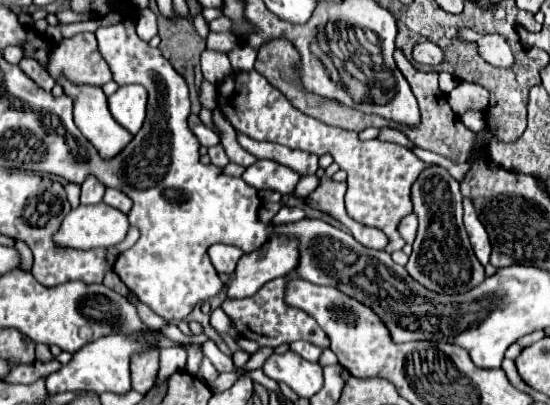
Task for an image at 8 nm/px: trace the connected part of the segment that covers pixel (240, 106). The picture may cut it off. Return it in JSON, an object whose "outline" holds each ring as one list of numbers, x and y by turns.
{"outline":[[256,70,238,72,228,76,218,84,218,108,232,122,232,126,254,140,270,140,288,148,298,148,314,152,318,156,332,154,334,162,348,174,348,192,346,192,346,212,352,220,382,230,388,236,386,252,392,254,404,248,404,240,398,234,398,222,408,212,412,212,410,188,416,182,418,174,432,164,416,158,408,148,400,144,366,140,362,142,356,132,328,126,312,116,306,116,290,104,290,100,266,82]]}

